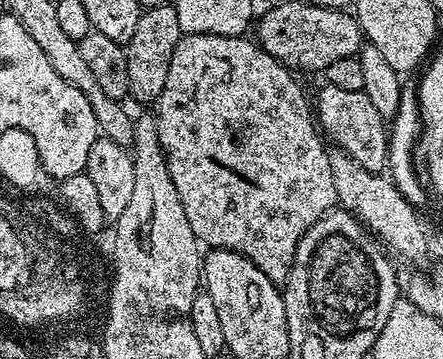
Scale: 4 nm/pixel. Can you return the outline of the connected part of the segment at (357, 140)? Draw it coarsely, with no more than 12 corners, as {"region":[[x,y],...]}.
{"region":[[322,84],[319,125],[359,167],[384,174],[389,129],[363,91]]}

